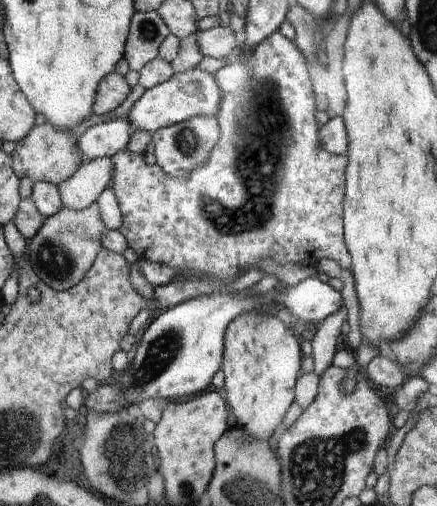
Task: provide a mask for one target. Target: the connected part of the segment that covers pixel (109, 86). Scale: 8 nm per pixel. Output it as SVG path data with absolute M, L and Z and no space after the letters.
M115 71L110 72L97 87L93 114L107 114L115 110L117 106L123 104L123 100L127 98L131 89L122 74Z

